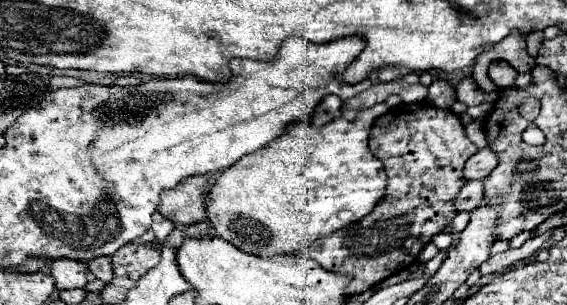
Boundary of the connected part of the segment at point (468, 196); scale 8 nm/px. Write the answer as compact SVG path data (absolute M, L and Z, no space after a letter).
M467 180L461 188L461 192L457 194L457 200L453 200L453 204L457 204L457 210L471 212L473 208L481 206L481 200L483 200L483 182Z

